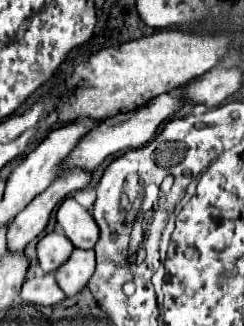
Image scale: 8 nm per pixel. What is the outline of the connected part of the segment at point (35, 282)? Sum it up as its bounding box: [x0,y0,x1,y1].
[20,274,66,306]

